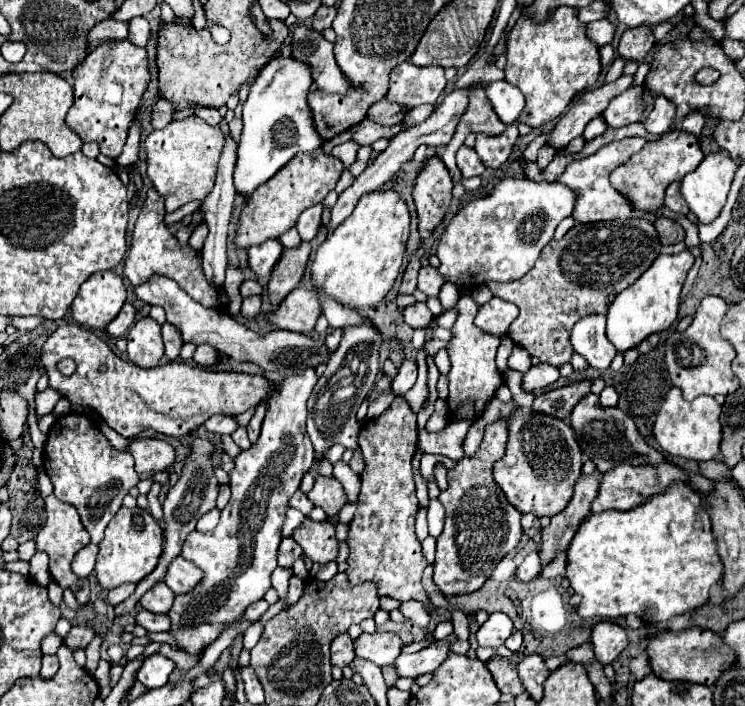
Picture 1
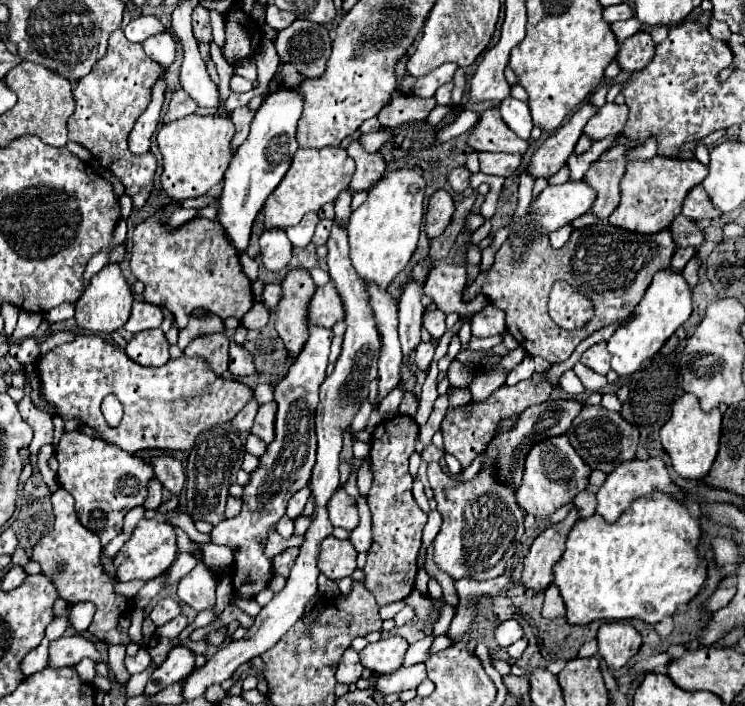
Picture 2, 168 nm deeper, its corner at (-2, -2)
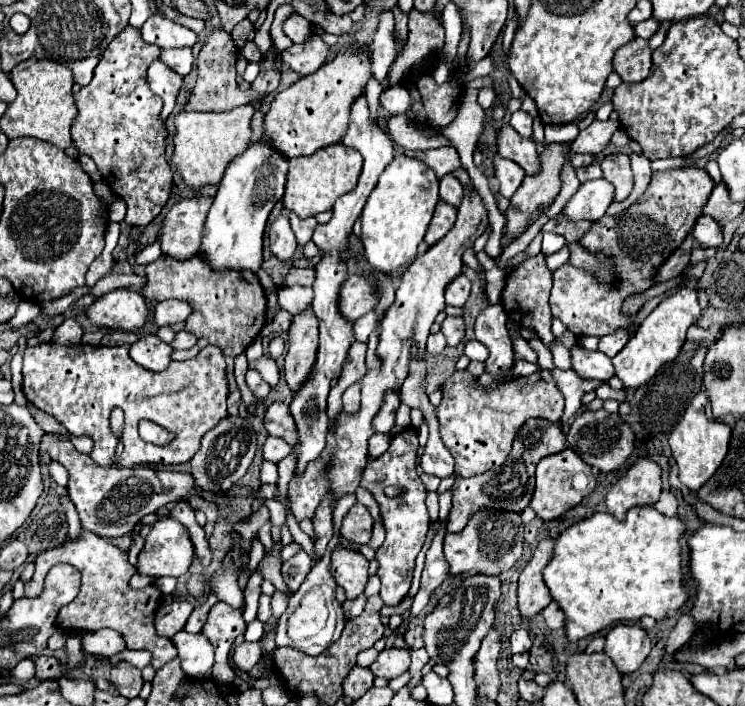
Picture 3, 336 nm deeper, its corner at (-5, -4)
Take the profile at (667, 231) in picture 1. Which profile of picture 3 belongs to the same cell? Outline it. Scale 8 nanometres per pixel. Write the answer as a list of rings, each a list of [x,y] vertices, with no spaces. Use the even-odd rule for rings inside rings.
[[[700,216],[690,234],[698,244],[708,248],[718,248],[722,244],[722,230],[710,216]]]

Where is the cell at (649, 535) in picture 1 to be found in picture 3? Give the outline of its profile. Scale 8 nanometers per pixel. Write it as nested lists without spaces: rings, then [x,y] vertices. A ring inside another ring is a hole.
[[[636,506],[628,510],[624,520],[616,520],[608,512],[598,512],[592,518],[564,530],[556,540],[554,558],[544,568],[544,582],[550,588],[552,598],[566,614],[566,636],[576,642],[614,622],[640,620],[642,616],[664,620],[672,616],[688,600],[688,592],[682,582],[680,558],[680,538],[684,532],[686,528],[682,520],[668,518],[654,506]]]

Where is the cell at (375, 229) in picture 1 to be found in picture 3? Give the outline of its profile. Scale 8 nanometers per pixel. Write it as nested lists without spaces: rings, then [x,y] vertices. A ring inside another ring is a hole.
[[[398,154],[392,164],[380,174],[380,180],[360,214],[364,256],[378,272],[394,272],[402,264],[416,258],[418,244],[422,242],[438,202],[438,178],[420,160]]]

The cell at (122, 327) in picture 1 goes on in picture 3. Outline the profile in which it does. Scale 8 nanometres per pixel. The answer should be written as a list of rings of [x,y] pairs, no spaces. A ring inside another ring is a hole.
[[[164,300],[156,304],[152,320],[158,328],[162,328],[176,322],[184,322],[188,314],[190,314],[190,306],[184,304],[184,300]]]

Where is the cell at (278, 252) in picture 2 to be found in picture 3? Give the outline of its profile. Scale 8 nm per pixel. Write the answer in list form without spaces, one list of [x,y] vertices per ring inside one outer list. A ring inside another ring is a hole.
[[[280,214],[276,218],[276,222],[270,226],[270,250],[272,250],[272,254],[280,262],[286,262],[286,260],[292,260],[294,258],[296,246],[298,244],[296,244],[294,232],[290,228],[288,216],[286,214]]]

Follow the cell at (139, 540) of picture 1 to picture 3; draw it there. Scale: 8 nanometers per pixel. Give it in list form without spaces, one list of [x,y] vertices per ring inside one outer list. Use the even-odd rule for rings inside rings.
[[[162,518],[146,536],[146,544],[138,554],[136,572],[152,578],[178,578],[186,574],[192,558],[194,548],[190,544],[186,528],[182,528],[182,524],[172,518]]]

